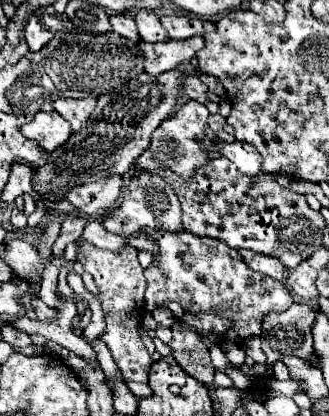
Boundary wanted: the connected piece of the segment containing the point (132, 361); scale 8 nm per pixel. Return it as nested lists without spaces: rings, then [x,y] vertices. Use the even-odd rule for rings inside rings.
[[[83,242],[77,248],[77,262],[83,266],[85,272],[89,272],[99,288],[99,300],[105,312],[105,322],[107,328],[105,332],[99,336],[111,350],[117,368],[121,370],[129,390],[137,396],[143,398],[147,394],[151,394],[149,386],[147,386],[147,372],[151,368],[151,356],[147,352],[147,348],[143,346],[143,340],[139,336],[139,326],[145,314],[145,276],[143,276],[143,268],[137,260],[137,250],[133,246],[127,246],[127,250],[123,250],[123,254],[111,254],[105,250],[99,250],[93,244]]]

